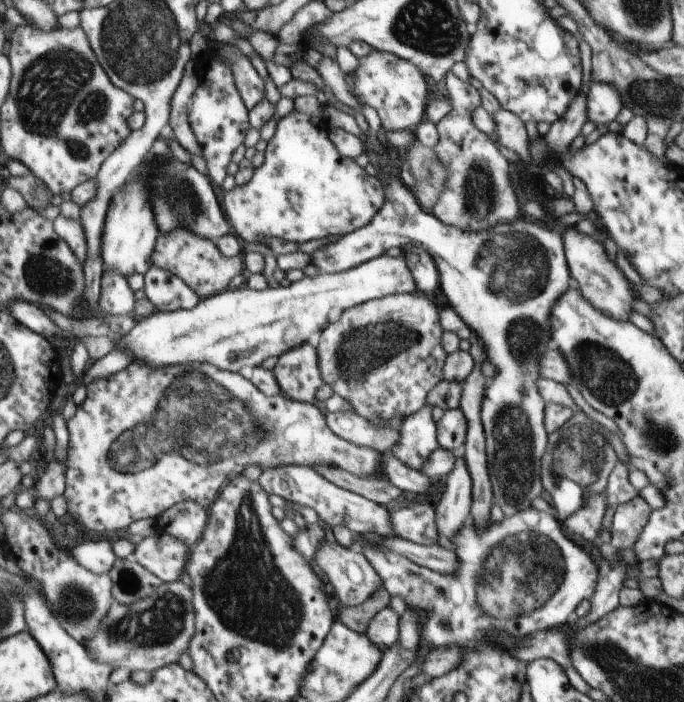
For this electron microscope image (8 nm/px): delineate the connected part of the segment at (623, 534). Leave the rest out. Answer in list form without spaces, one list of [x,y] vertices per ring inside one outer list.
[[[638,494],[632,500],[620,503],[614,514],[608,544],[619,550],[634,549],[651,517],[652,509]]]

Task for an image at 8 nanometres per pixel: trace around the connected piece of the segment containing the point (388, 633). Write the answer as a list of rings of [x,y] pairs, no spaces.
[[[391,606],[383,608],[368,624],[368,638],[378,644],[382,653],[396,642],[399,635],[400,615]]]

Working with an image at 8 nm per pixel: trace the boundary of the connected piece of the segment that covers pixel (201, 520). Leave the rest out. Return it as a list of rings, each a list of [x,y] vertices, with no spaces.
[[[181,502],[167,510],[155,524],[159,533],[174,534],[186,540],[193,549],[202,540],[211,519],[211,512],[198,502]]]

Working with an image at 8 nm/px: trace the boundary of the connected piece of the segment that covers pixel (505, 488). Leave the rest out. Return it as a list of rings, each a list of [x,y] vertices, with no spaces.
[[[363,136],[368,146],[382,144],[384,154],[378,156],[367,152],[370,163],[378,170],[377,177],[382,178],[386,191],[386,202],[381,206],[368,225],[361,229],[343,235],[342,238],[310,253],[316,270],[322,273],[337,273],[353,269],[363,262],[376,258],[388,248],[404,248],[406,245],[423,248],[434,259],[439,272],[439,287],[442,288],[456,314],[471,328],[476,338],[482,340],[487,358],[497,368],[494,377],[489,378],[482,398],[481,420],[485,432],[486,454],[490,482],[493,488],[493,503],[500,506],[504,516],[514,516],[521,510],[532,509],[532,500],[541,496],[544,491],[540,462],[546,452],[546,430],[544,430],[544,400],[538,396],[536,380],[539,368],[537,366],[545,350],[553,347],[552,332],[550,332],[550,312],[562,294],[571,287],[572,272],[569,270],[568,259],[565,256],[564,239],[558,232],[552,232],[544,224],[540,224],[531,216],[514,218],[512,222],[504,222],[480,232],[464,232],[460,228],[446,224],[426,211],[414,192],[410,191],[400,180],[392,176],[388,166],[386,143],[381,137],[372,143]]]

